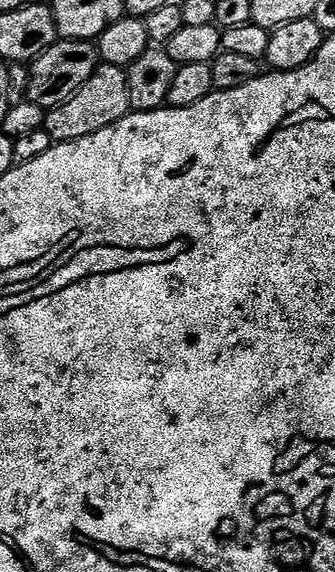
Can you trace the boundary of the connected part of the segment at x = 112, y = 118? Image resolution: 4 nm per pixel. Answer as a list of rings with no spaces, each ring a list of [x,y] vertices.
[[[102,65],[96,70],[94,77],[90,77],[90,81],[86,81],[86,85],[78,89],[78,93],[74,93],[65,103],[59,103],[45,114],[43,128],[50,133],[53,141],[65,143],[90,137],[90,133],[98,133],[98,129],[106,129],[122,121],[132,110],[132,93],[127,70]]]

